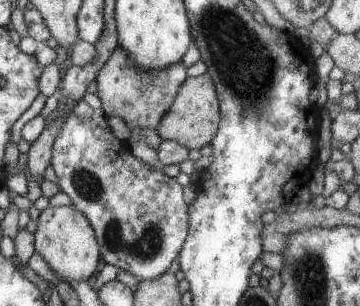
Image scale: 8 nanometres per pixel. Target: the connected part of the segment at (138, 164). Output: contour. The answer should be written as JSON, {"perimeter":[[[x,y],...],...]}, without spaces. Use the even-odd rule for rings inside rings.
{"perimeter":[[[72,113],[54,141],[51,164],[61,192],[68,195],[72,206],[85,215],[94,229],[104,262],[133,274],[140,281],[151,281],[170,272],[170,264],[178,258],[188,234],[189,208],[176,178],[153,170],[138,159],[128,142],[114,137],[106,116],[80,121]]]}

